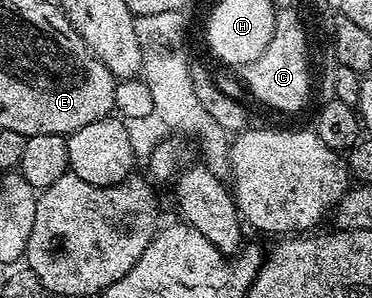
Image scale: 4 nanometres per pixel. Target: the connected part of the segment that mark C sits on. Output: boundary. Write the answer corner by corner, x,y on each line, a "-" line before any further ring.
271,35
271,43
249,65
240,70
249,93
261,105
281,113
297,113
309,101
309,45
307,35

